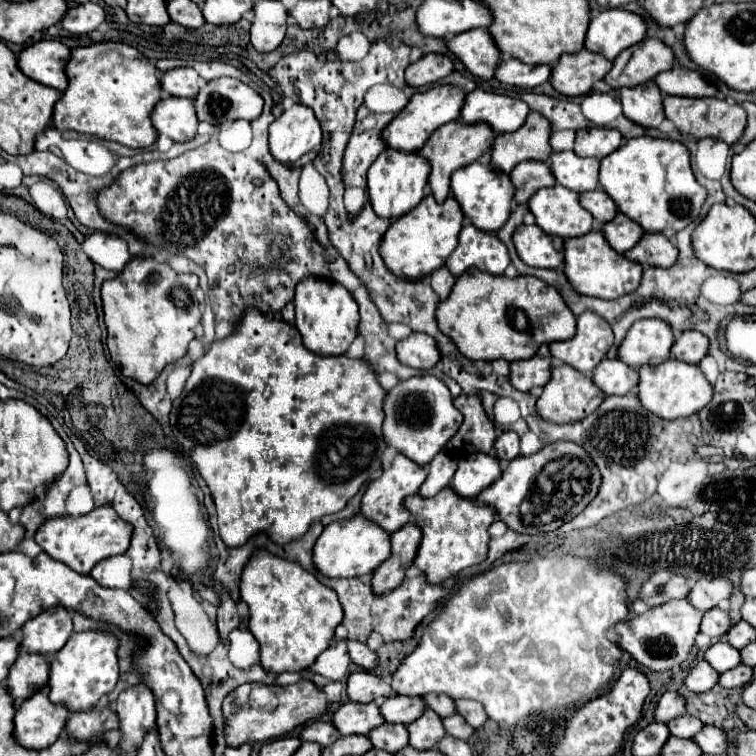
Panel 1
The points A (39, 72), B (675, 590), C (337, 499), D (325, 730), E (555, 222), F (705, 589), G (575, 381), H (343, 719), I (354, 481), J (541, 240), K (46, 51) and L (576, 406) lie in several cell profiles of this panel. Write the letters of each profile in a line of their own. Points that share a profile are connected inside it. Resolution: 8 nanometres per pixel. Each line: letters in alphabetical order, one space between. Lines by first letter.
A K
B
C I
D
E
F
G L
H
J

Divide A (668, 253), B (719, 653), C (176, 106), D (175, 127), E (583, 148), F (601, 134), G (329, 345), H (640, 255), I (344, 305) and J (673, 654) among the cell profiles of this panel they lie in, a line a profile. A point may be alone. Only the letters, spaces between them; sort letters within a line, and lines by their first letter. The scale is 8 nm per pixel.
A H
B
C D
E F
G I
J

